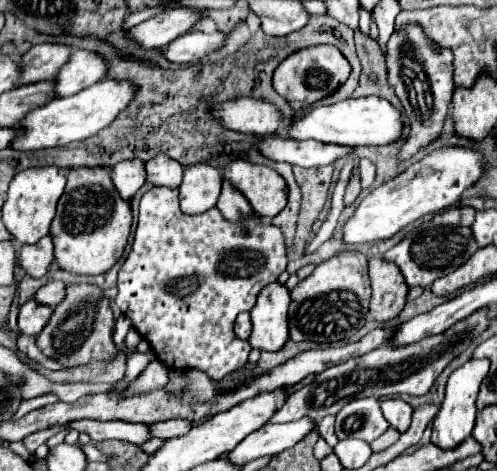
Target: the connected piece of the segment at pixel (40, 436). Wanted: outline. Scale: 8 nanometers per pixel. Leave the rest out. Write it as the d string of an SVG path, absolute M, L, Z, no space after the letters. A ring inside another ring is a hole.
M51 427L51 429L45 429L45 431L37 431L37 433L33 433L33 435L27 435L27 437L25 437L25 447L27 447L27 451L33 455L35 449L37 449L43 441L47 441L49 437L53 437L59 429L61 429L61 427Z

